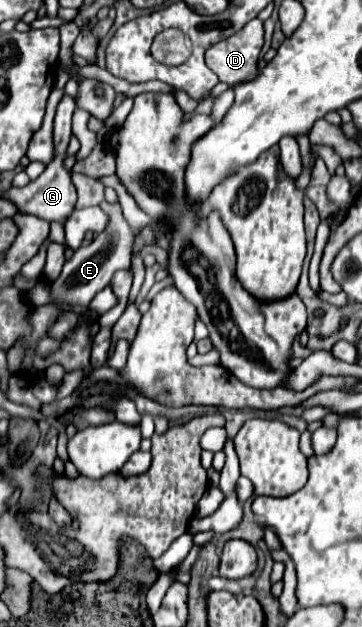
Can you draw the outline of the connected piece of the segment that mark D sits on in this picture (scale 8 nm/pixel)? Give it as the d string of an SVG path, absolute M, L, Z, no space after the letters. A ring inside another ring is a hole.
M249 21L239 33L215 43L207 55L207 67L215 71L219 81L237 85L253 81L259 75L259 53L263 47L263 21Z

